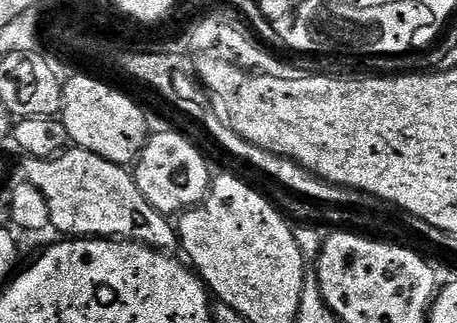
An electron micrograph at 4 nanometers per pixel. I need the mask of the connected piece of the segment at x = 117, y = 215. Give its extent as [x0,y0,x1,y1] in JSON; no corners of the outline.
[28,148,174,248]

